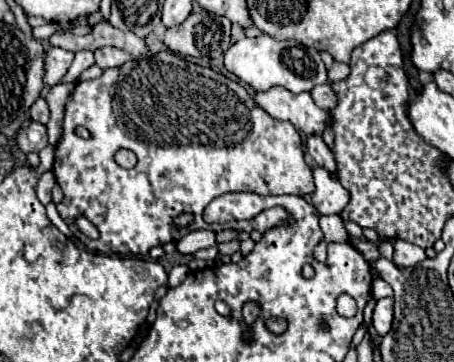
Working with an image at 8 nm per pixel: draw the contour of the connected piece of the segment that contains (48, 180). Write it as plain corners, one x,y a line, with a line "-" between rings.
48,171
48,173
44,173
42,177
40,177
40,181
38,181
38,199
40,199
40,203
42,205
48,205
50,201
52,201
52,197
50,197
50,191
52,191
52,187
54,187
54,175
52,175
52,171

